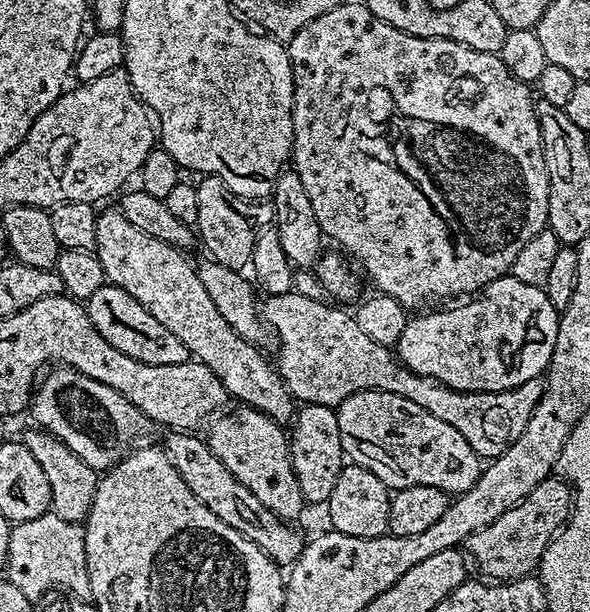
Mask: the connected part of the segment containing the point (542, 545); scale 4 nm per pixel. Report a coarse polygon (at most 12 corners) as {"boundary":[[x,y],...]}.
{"boundary":[[562,478],[541,481],[466,541],[491,581],[528,578],[571,516]]}

